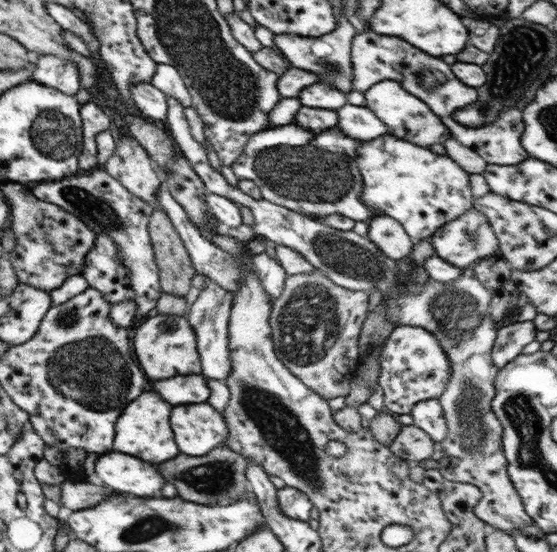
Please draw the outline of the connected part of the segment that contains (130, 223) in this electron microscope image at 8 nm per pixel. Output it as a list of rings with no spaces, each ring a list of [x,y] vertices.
[[[102,167],[75,174],[62,181],[34,183],[30,185],[30,191],[40,200],[58,205],[78,217],[97,236],[107,234],[111,237],[119,251],[117,259],[129,268],[131,285],[136,293],[134,300],[138,304],[138,316],[143,317],[147,311],[155,307],[161,295],[161,273],[153,261],[154,247],[151,247],[150,233],[147,233],[147,223],[150,223],[153,211],[151,205],[147,205],[147,201],[131,194],[117,178],[111,177]]]

